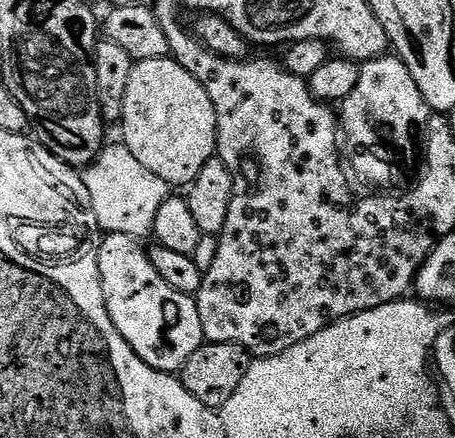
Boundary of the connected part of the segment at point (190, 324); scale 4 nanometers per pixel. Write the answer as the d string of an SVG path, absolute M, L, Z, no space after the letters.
M106 234L101 237L98 246L98 282L104 290L106 309L116 330L120 330L137 356L161 372L181 373L188 358L192 358L192 354L196 354L196 350L204 343L197 299L180 294L180 290L172 290L172 286L160 278L156 266L152 266L147 245L128 234Z

